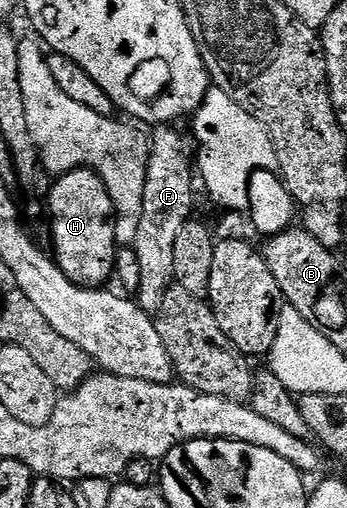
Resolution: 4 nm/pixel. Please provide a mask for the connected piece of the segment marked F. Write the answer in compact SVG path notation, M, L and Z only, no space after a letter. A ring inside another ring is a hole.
M159 126L154 129L155 133L150 133L149 136L149 147L151 150L151 157L147 163L147 173L145 174L145 194L143 195L143 205L141 206L141 222L137 222L137 238L133 245L135 252L137 254L138 264L141 265L141 284L140 288L137 291L137 303L144 312L148 314L154 314L158 312L159 307L161 306L161 298L165 298L167 289L171 286L174 281L175 275L173 274L173 246L177 243L177 233L181 230L181 226L185 226L185 222L189 219L192 219L193 213L191 212L195 208L195 184L197 188L197 176L193 171L193 161L197 156L197 148L193 143L192 137L187 136L183 132L178 132L178 127L175 126Z

